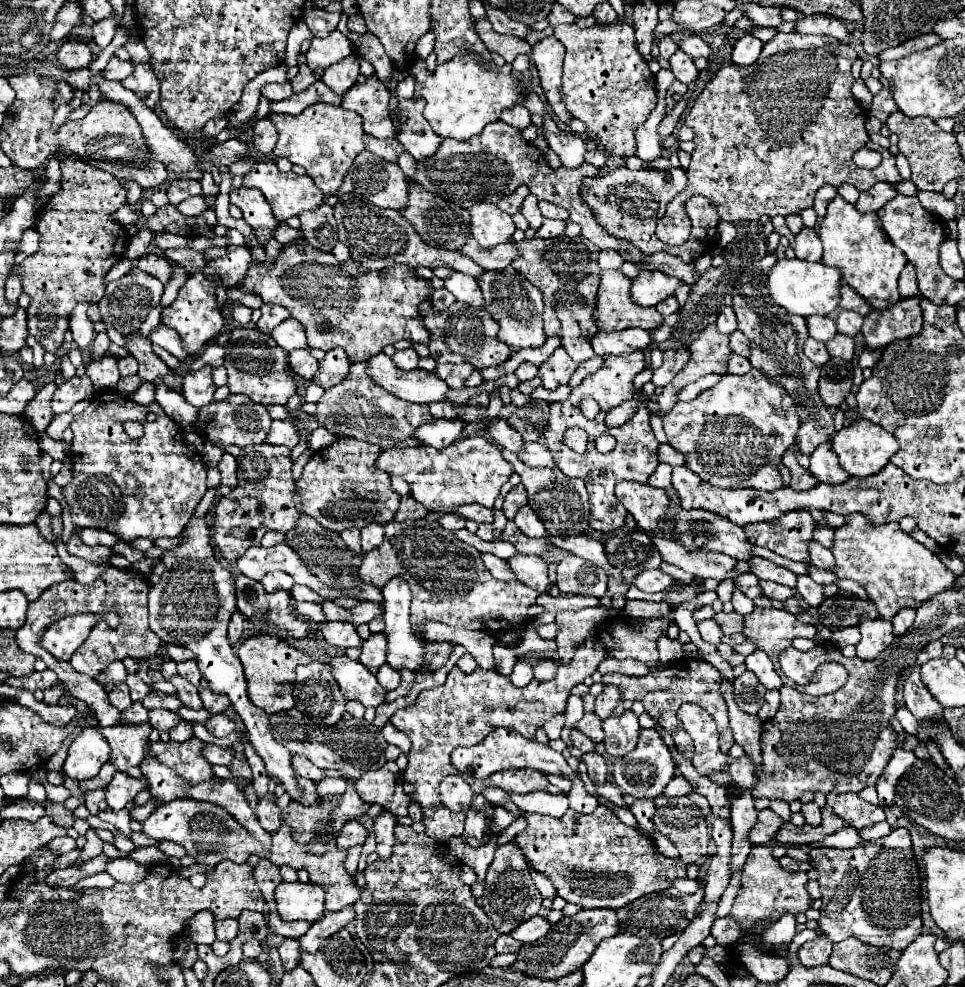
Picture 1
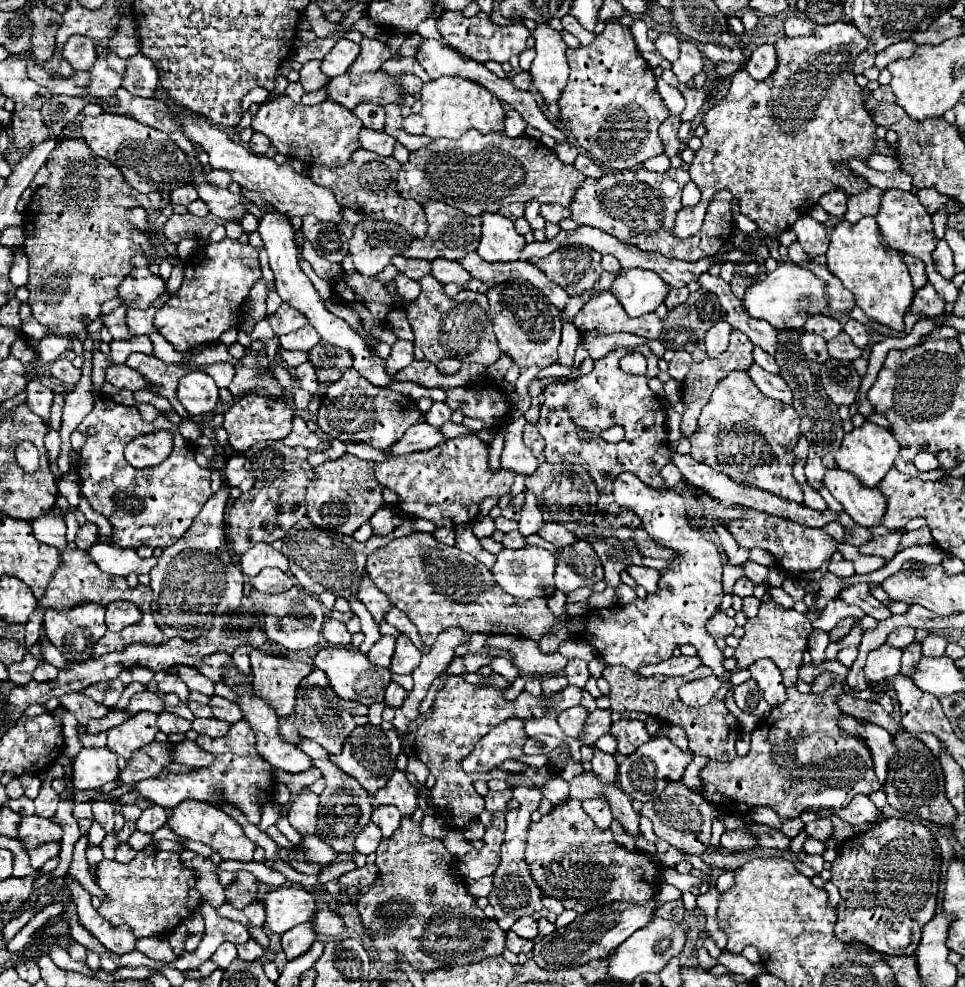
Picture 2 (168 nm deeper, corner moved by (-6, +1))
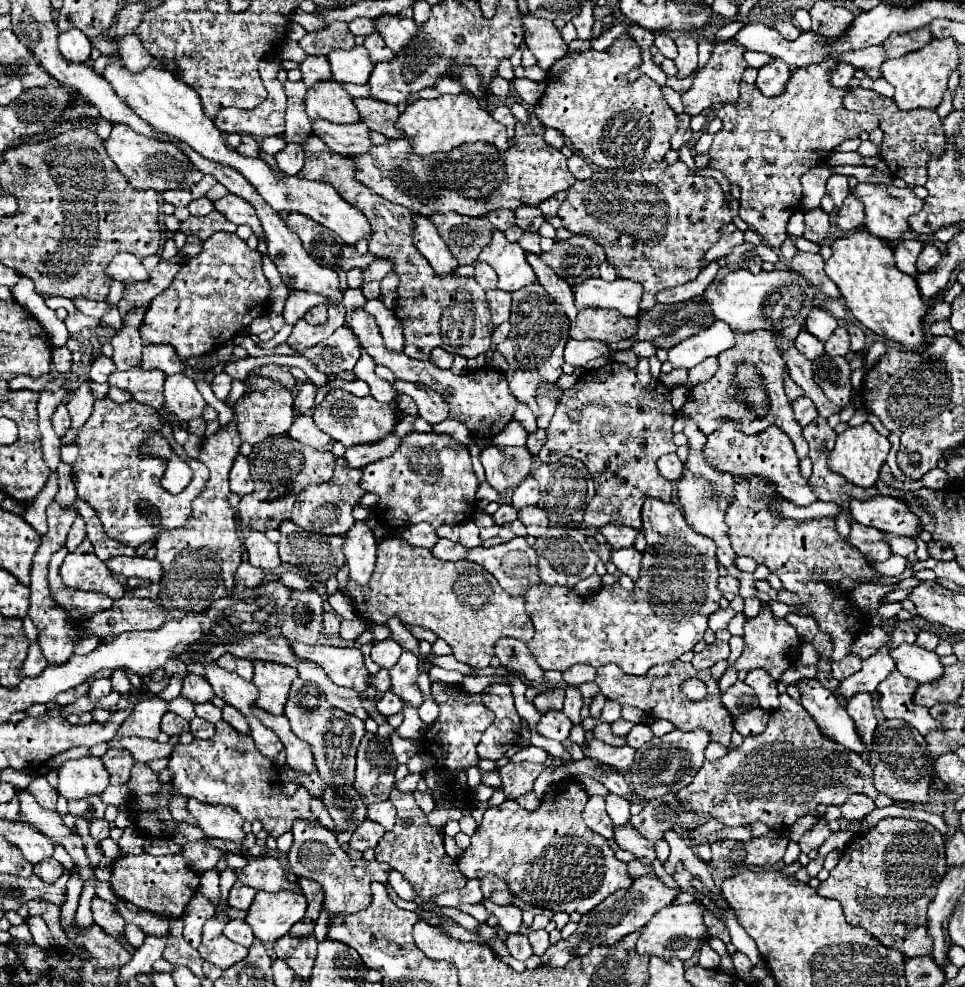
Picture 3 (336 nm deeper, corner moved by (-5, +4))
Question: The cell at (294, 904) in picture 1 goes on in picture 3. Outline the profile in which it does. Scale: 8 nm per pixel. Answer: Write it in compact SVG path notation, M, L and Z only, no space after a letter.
M289 890L277 894L257 892L251 908L247 910L245 922L253 928L257 940L275 942L305 916L305 910L307 900L303 894Z

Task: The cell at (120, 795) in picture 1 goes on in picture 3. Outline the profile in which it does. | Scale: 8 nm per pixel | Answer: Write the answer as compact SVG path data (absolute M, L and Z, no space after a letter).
M223 720L215 724L215 736L211 740L193 740L187 746L175 744L169 758L169 770L173 774L175 794L197 798L205 804L233 806L243 816L243 820L259 820L273 838L291 832L295 820L317 822L311 812L309 792L305 788L297 788L293 796L285 796L281 790L277 766L273 766L269 758L255 750L253 738L237 734Z

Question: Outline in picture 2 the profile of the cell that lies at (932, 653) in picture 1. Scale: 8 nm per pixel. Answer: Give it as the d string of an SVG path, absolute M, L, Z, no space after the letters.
M928 635L922 641L922 655L926 655L926 657L942 657L946 645L948 645L946 639L942 639L938 635Z

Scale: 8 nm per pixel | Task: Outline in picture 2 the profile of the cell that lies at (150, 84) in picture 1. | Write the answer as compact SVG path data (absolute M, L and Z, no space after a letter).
M136 53L128 59L122 87L138 97L154 97L158 87L158 69L146 55Z

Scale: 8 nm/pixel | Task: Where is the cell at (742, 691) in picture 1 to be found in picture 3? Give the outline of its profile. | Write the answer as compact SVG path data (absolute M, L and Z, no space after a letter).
M737 680L727 692L723 692L723 706L729 710L731 716L737 716L737 714L757 708L759 702L757 702L753 688L747 686L745 682Z

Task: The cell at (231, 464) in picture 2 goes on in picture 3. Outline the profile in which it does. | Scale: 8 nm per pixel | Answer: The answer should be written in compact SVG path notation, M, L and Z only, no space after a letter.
M239 454L235 458L235 464L233 464L231 474L229 474L229 484L231 484L231 492L235 492L239 496L245 496L245 494L254 491L255 485L251 480L249 462L243 454Z

